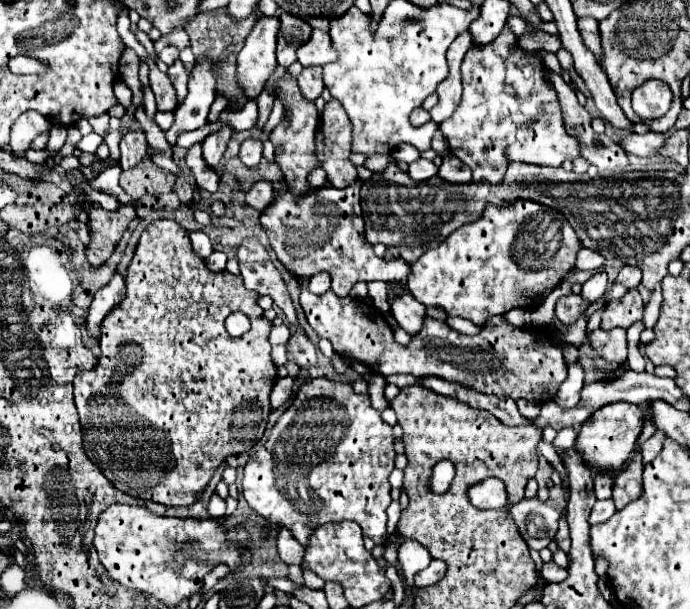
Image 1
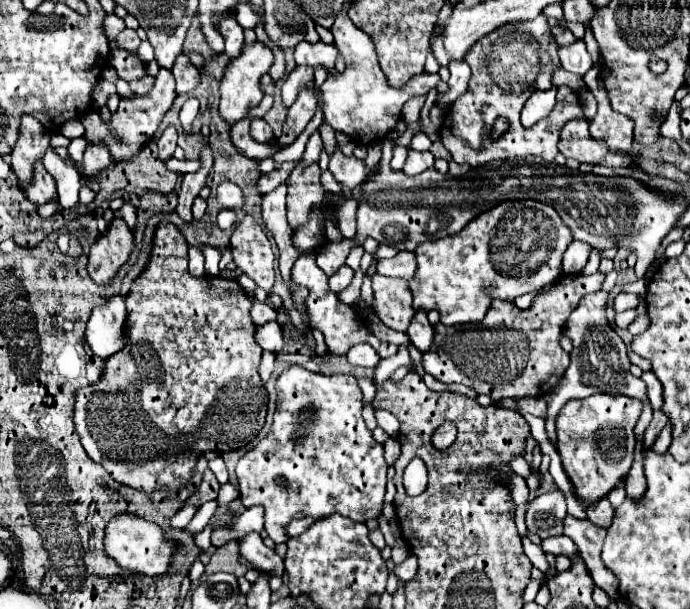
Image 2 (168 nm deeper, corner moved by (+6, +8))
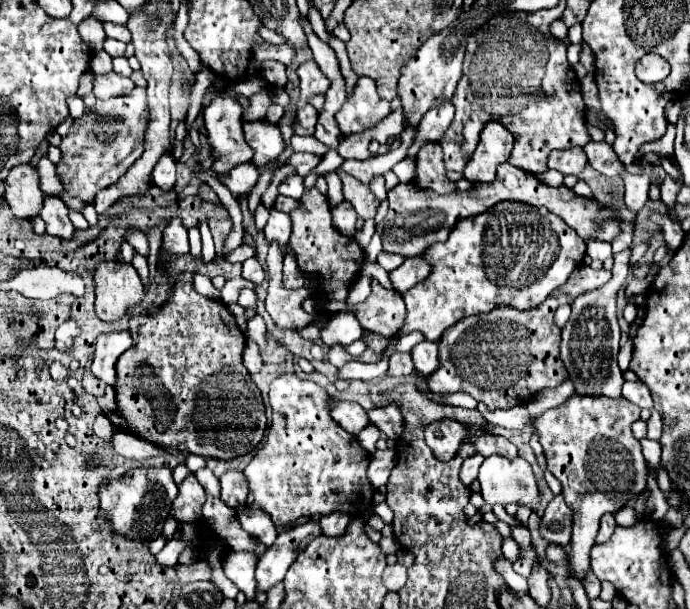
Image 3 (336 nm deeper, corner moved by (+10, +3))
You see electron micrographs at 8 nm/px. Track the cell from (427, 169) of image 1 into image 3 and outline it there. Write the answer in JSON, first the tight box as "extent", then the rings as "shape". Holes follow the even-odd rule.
{"extent":[393,157,415,183],"shape":[[[407,157],[407,159],[399,161],[393,167],[393,173],[401,179],[401,183],[411,183],[413,177],[415,177],[415,159],[413,157]]]}

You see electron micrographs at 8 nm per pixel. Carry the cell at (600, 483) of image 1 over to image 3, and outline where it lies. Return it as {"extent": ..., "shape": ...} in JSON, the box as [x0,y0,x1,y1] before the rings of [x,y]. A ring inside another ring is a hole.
{"extent":[615,505,641,527],"shape":[[[625,505],[621,511],[615,513],[615,519],[621,527],[631,527],[631,525],[641,521],[641,515],[637,515],[637,511],[631,505]]]}

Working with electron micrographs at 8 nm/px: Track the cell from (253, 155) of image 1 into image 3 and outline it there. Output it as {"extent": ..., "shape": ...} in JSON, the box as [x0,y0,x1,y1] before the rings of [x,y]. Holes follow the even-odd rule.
{"extent":[243,119,285,169],"shape":[[[267,119],[245,123],[243,131],[247,145],[253,149],[251,163],[257,169],[263,169],[285,151],[285,141],[281,137],[279,127],[275,123],[269,123]]]}

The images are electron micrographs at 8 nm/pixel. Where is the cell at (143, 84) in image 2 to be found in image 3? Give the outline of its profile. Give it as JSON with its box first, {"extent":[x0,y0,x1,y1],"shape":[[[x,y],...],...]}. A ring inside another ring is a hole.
{"extent":[93,73,135,99],"shape":[[[117,73],[93,75],[93,93],[97,99],[109,99],[117,95],[127,95],[135,83],[129,77],[121,77]]]}

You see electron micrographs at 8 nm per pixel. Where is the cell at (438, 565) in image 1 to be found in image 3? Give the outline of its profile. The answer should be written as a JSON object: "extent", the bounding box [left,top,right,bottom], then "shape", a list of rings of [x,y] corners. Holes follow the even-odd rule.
{"extent":[383,563,407,591],"shape":[[[393,563],[393,565],[387,565],[385,571],[383,571],[383,585],[389,589],[389,591],[399,591],[407,581],[407,569],[401,565],[401,563]]]}

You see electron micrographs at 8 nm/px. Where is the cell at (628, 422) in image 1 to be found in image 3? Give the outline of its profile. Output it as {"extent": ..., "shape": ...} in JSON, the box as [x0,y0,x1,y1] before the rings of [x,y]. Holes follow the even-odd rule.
{"extent":[533,393,647,579],"shape":[[[575,393],[563,405],[549,409],[533,419],[533,431],[539,435],[539,443],[545,449],[547,469],[561,481],[563,497],[573,509],[573,539],[569,549],[569,575],[573,579],[583,579],[589,571],[589,551],[595,545],[601,517],[605,513],[617,513],[621,507],[629,505],[641,493],[647,491],[647,463],[641,453],[639,441],[633,437],[631,425],[639,419],[639,407],[627,399],[605,399],[601,395],[579,395]]]}

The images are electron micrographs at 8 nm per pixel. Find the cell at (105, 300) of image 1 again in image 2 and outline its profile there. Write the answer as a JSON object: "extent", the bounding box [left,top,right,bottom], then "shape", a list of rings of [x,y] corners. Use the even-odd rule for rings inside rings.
{"extent":[85,294,125,358],"shape":[[[115,294],[91,310],[85,338],[99,358],[109,358],[123,348],[125,340],[125,298]]]}

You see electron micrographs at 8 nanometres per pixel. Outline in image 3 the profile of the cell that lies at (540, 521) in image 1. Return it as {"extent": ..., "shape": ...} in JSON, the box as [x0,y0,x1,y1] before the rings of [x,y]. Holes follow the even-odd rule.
{"extent":[541,495,573,547],"shape":[[[561,495],[553,497],[543,515],[541,535],[555,545],[567,547],[571,539],[571,527],[573,527],[573,511],[567,507]]]}

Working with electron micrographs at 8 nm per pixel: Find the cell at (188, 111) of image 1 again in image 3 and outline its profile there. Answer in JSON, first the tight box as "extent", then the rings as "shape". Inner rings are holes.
{"extent":[153,155,175,191],"shape":[[[165,155],[165,159],[161,159],[161,163],[157,163],[157,167],[153,171],[153,183],[163,191],[175,189],[175,159],[173,159],[173,155]]]}

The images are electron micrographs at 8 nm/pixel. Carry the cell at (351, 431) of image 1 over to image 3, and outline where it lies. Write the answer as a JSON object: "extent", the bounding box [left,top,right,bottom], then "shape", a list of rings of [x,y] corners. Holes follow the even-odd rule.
{"extent":[245,375,373,527],"shape":[[[281,375],[271,383],[269,391],[271,403],[271,427],[267,429],[267,437],[259,447],[257,455],[245,467],[245,475],[249,479],[249,499],[247,505],[251,509],[263,509],[273,517],[277,527],[297,521],[307,515],[329,515],[333,511],[349,513],[361,517],[373,505],[373,485],[367,479],[369,453],[359,445],[357,437],[341,429],[331,417],[327,409],[327,393],[313,381],[303,381],[297,375]]]}

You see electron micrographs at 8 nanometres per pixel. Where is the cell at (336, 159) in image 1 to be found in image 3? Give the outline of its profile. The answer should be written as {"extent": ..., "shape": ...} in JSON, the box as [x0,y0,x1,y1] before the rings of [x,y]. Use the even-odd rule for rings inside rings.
{"extent":[339,171,381,221],"shape":[[[339,171],[339,177],[343,181],[345,201],[349,201],[353,205],[353,209],[357,211],[357,217],[363,221],[373,219],[377,215],[377,207],[381,205],[381,201],[359,179],[347,175],[345,171]]]}

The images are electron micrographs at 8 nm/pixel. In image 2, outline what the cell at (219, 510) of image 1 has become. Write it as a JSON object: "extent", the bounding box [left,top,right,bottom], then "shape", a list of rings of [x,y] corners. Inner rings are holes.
{"extent":[171,504,199,528],"shape":[[[185,504],[185,506],[171,518],[171,526],[173,526],[173,528],[185,528],[185,526],[191,522],[191,518],[195,516],[197,510],[199,510],[197,504]]]}

